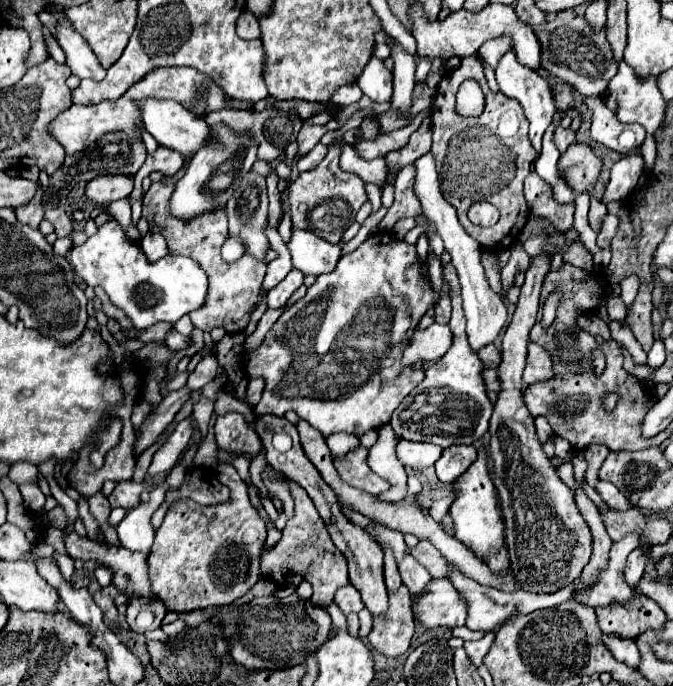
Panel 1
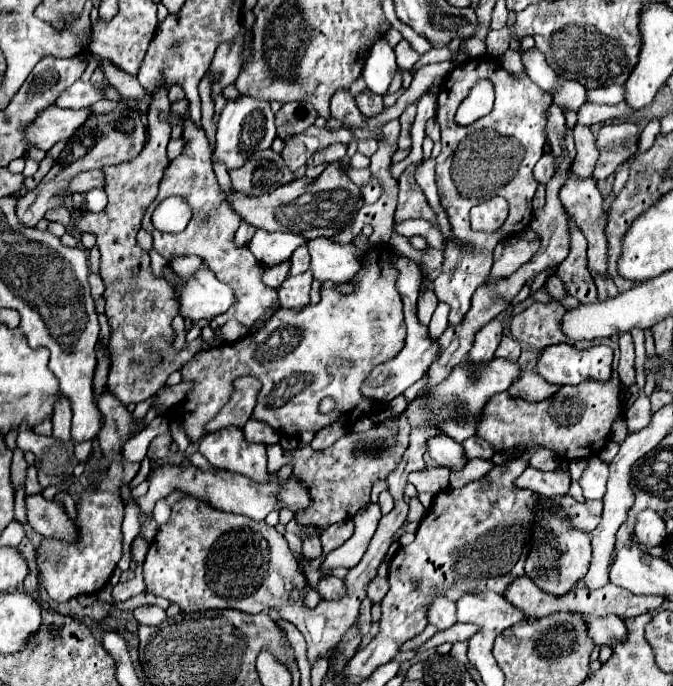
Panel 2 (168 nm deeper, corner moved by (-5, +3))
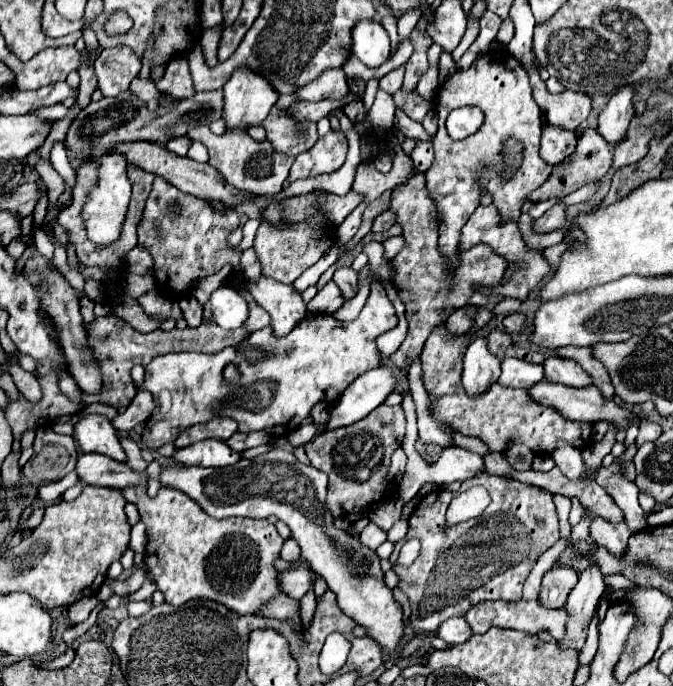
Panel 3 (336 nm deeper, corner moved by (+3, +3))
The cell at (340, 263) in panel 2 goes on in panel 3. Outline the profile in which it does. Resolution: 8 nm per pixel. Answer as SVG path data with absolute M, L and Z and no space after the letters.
M351 266L337 268L333 274L333 282L341 288L345 298L353 298L357 294L357 272Z

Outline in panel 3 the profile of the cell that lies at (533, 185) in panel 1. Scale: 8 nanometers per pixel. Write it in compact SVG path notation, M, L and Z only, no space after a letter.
M545 126L541 136L541 156L549 166L555 166L575 150L575 144L577 144L575 132Z

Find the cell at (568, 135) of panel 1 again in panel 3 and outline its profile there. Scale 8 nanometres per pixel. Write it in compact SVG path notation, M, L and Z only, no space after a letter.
M583 130L581 138L579 138L579 144L571 156L571 164L569 166L561 166L559 170L553 170L551 176L535 190L529 194L529 198L533 202L539 202L539 200L549 200L549 198L565 198L569 196L571 192L575 192L577 188L585 186L585 184L593 184L597 180L601 180L605 176L605 172L609 170L611 166L611 146L607 144L607 140L603 140L603 136L599 136L597 130Z

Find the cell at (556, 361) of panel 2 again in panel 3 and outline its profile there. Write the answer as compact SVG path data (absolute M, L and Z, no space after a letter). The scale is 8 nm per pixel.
M553 356L543 362L543 368L545 368L545 378L549 382L559 382L559 384L573 386L573 388L591 384L591 378L581 370L581 366L575 360Z

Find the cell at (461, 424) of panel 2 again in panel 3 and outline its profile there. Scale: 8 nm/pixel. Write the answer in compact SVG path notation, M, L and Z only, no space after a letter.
M503 358L501 360L501 376L499 384L505 388L529 388L545 378L541 364L529 364L519 358Z

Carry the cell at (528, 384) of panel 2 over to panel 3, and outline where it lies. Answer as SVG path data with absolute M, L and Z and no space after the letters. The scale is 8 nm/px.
M541 380L539 384L527 388L527 394L531 396L531 400L545 404L545 406L553 406L555 410L559 410L565 418L569 420L581 420L581 422L599 422L599 420L607 420L611 424L615 424L617 428L625 428L627 426L627 418L631 416L631 408L629 406L619 406L615 400L605 402L601 392L595 386L587 386L587 388L571 388L571 386L563 386L563 384L553 384L547 380Z

